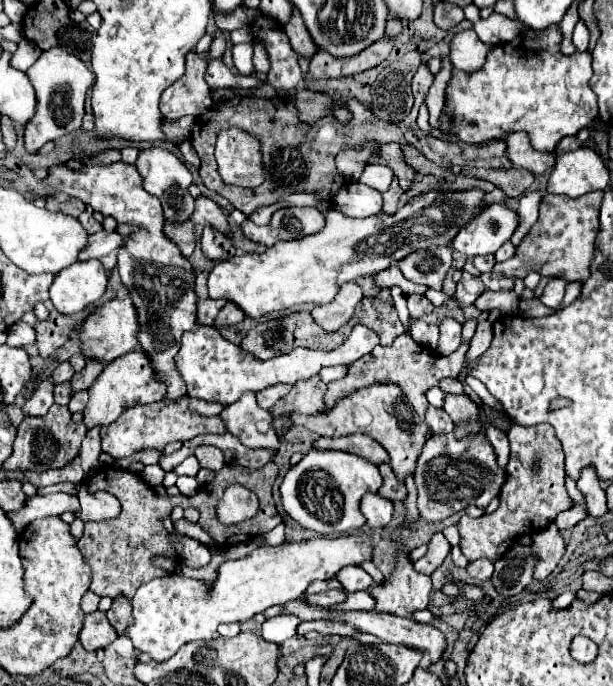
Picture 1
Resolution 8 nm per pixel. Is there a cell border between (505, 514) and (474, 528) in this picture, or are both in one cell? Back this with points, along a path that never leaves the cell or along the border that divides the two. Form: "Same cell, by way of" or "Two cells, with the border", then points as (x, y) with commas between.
Same cell, by way of (489, 519)

